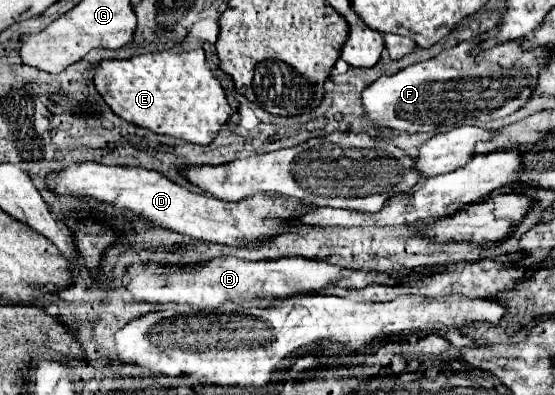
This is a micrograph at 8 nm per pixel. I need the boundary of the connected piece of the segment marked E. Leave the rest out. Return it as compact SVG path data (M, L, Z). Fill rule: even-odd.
M164 50L130 60L106 60L98 66L94 84L104 102L122 120L198 146L208 146L232 116L224 90L206 64L204 50L180 54Z

